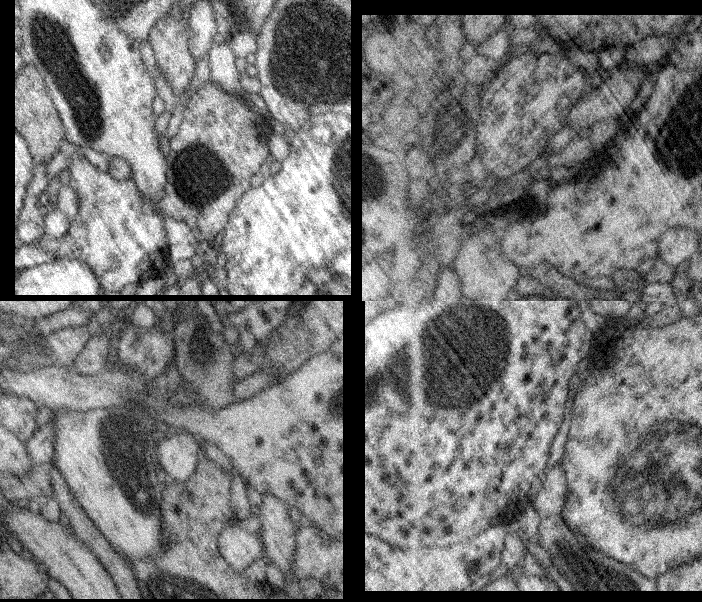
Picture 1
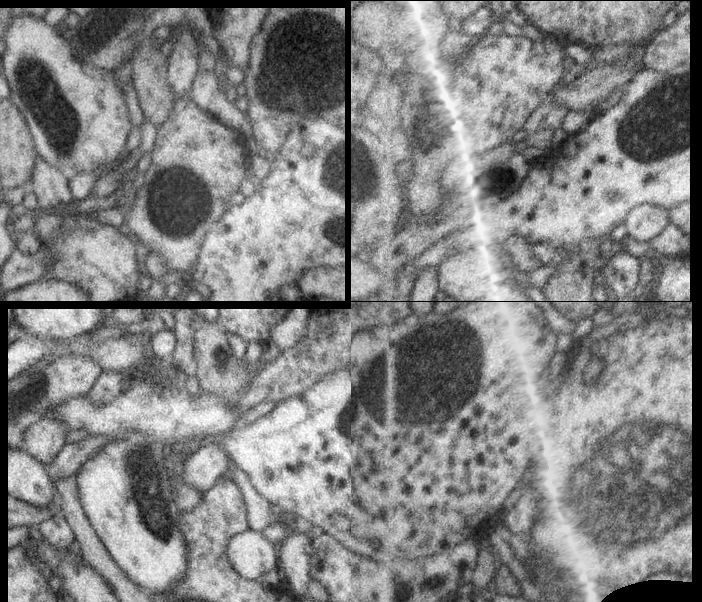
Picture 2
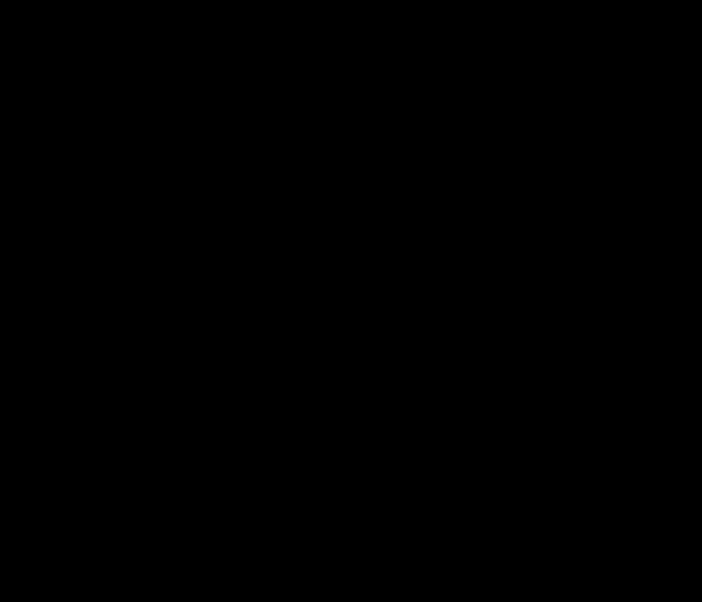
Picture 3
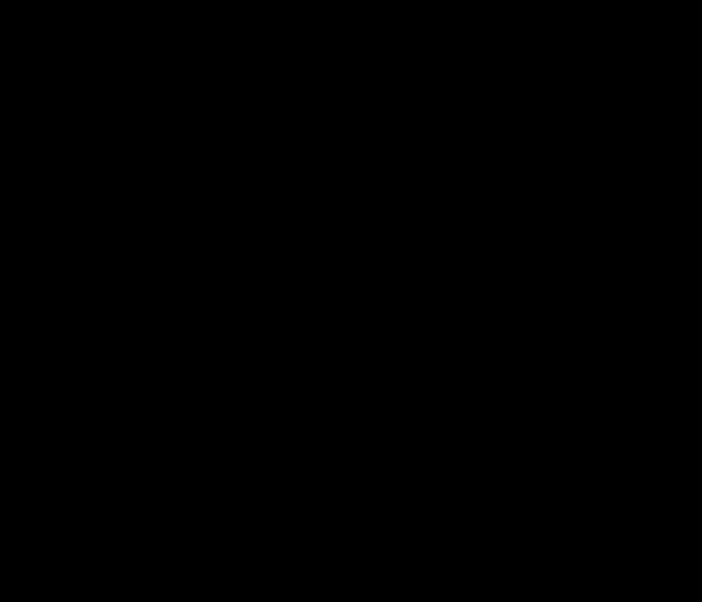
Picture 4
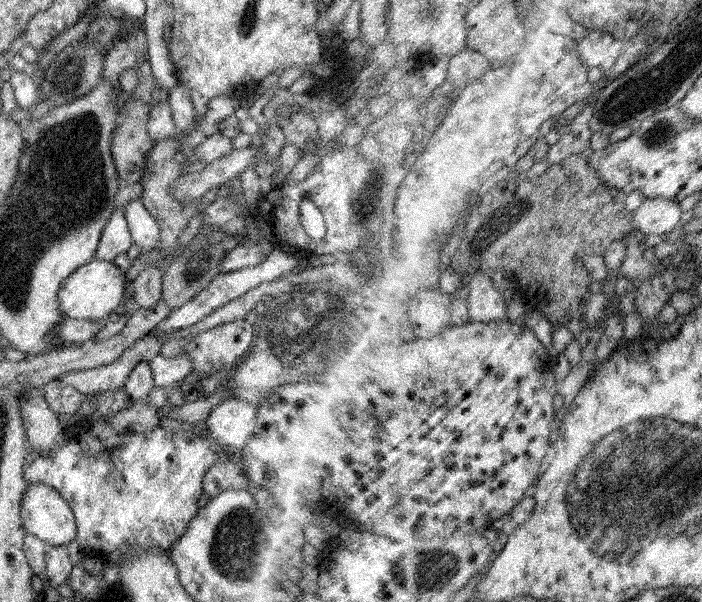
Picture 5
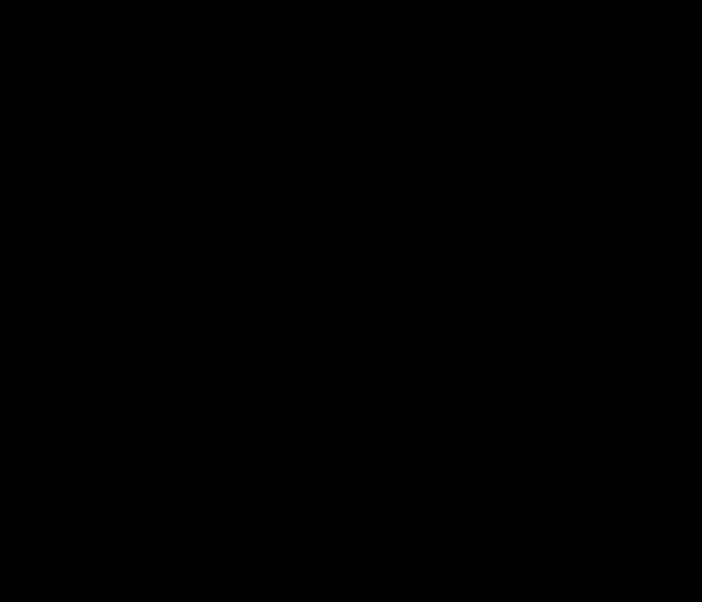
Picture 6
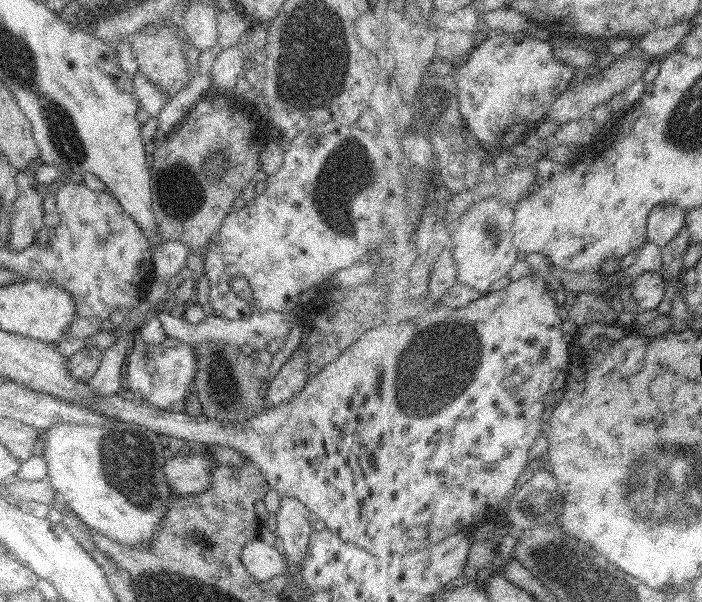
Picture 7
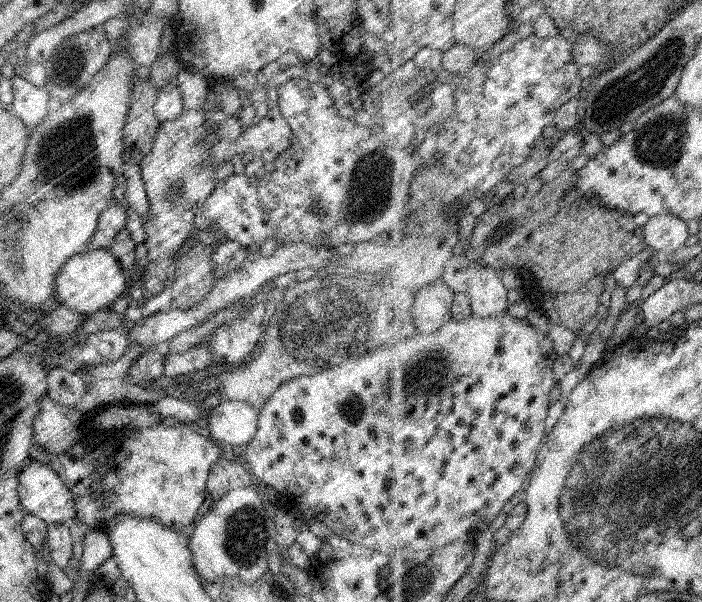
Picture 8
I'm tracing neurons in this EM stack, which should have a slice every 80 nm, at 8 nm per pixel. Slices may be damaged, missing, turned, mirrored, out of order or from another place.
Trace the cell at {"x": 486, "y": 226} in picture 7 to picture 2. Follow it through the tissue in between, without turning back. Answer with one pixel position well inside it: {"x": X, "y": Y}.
{"x": 467, "y": 276}

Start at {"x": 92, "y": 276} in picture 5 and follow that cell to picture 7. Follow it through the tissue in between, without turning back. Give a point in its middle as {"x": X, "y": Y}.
{"x": 35, "y": 310}

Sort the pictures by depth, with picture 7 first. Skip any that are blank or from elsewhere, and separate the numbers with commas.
7, 1, 2, 8, 5

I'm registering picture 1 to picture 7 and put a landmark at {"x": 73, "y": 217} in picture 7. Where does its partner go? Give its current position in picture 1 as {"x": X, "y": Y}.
{"x": 91, "y": 201}

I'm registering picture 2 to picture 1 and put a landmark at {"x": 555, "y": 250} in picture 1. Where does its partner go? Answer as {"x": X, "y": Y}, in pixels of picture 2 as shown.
{"x": 526, "y": 222}

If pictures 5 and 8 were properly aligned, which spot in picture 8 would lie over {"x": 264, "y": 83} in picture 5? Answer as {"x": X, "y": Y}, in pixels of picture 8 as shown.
{"x": 273, "y": 65}

